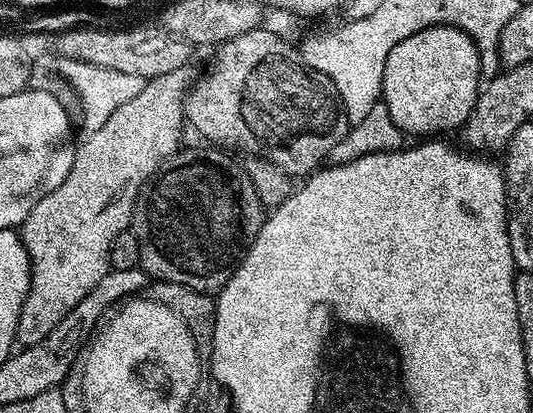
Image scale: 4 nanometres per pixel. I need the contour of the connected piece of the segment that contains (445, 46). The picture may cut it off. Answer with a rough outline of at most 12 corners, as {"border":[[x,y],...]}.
{"border":[[453,26],[386,56],[382,102],[405,135],[459,131],[482,89]]}

